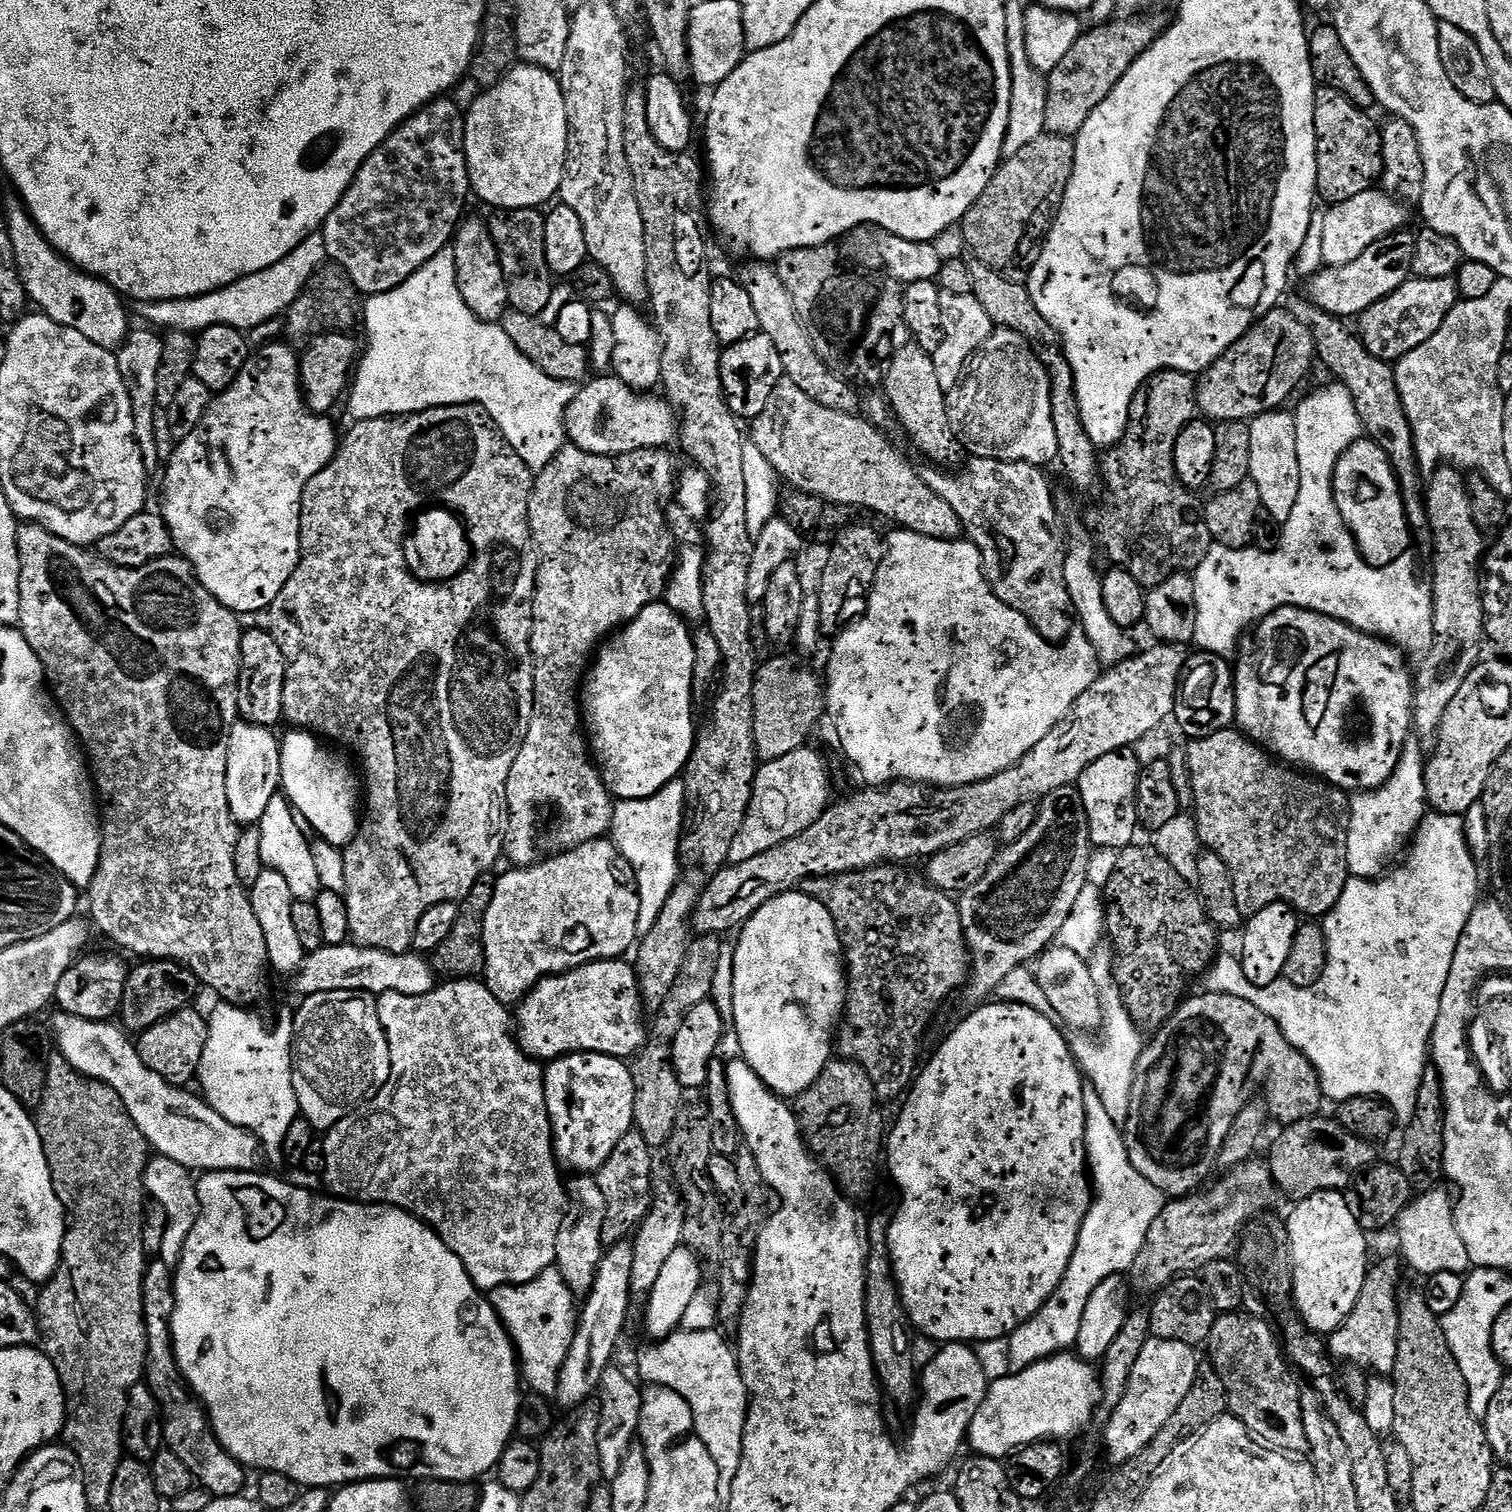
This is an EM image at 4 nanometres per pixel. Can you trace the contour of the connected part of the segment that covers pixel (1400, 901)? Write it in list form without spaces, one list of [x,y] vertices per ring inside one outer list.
[[[1429,811],[1414,833],[1414,839],[1403,857],[1405,860],[1401,868],[1393,867],[1387,874],[1375,880],[1350,878],[1346,882],[1346,886],[1342,890],[1342,898],[1338,898],[1335,908],[1329,910],[1327,916],[1322,920],[1328,957],[1326,958],[1326,970],[1322,970],[1322,978],[1318,978],[1318,982],[1314,982],[1314,986],[1296,988],[1283,978],[1275,980],[1270,986],[1254,986],[1254,982],[1250,982],[1246,978],[1239,959],[1223,954],[1215,957],[1214,963],[1202,976],[1203,987],[1207,991],[1230,994],[1234,998],[1246,998],[1246,1002],[1254,1002],[1254,1006],[1258,1006],[1258,1010],[1262,1010],[1262,1014],[1270,1014],[1270,1018],[1274,1018],[1274,1022],[1278,1022],[1282,1034],[1286,1034],[1290,1046],[1297,1048],[1314,1066],[1320,1079],[1320,1091],[1327,1099],[1329,1096],[1333,1102],[1339,1102],[1359,1096],[1377,1096],[1392,1109],[1392,1113],[1401,1125],[1408,1124],[1414,1118],[1414,1106],[1418,1106],[1418,1086],[1422,1082],[1424,1069],[1430,1064],[1432,1031],[1438,1022],[1442,990],[1446,990],[1446,978],[1450,978],[1450,962],[1454,962],[1454,950],[1458,950],[1458,938],[1462,938],[1462,930],[1482,896],[1480,893],[1480,872],[1476,869],[1476,860],[1472,857],[1471,850],[1468,849],[1468,836],[1464,833],[1464,822],[1459,816]]]

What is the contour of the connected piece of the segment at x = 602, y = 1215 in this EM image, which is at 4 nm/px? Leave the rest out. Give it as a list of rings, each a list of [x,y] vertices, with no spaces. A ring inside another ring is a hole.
[[[576,1174],[566,1184],[566,1196],[576,1207],[576,1213],[571,1213],[570,1219],[561,1228],[556,1246],[556,1263],[554,1267],[562,1274],[562,1278],[575,1292],[583,1298],[594,1286],[596,1272],[600,1268],[600,1259],[604,1257],[606,1245],[602,1242],[602,1226],[606,1218],[606,1198],[598,1186],[595,1175]]]

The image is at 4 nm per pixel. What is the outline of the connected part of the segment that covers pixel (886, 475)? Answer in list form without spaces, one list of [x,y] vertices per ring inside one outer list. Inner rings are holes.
[[[787,378],[780,381],[780,385],[774,390],[774,394],[770,394],[770,402],[766,402],[766,410],[762,410],[762,414],[758,414],[756,419],[750,424],[750,440],[756,444],[757,448],[766,456],[768,462],[773,466],[776,475],[781,481],[789,480],[793,485],[793,489],[809,492],[811,496],[818,496],[821,500],[826,500],[830,504],[842,504],[849,509],[869,508],[872,512],[877,512],[880,516],[885,516],[888,520],[893,520],[893,525],[899,526],[901,529],[909,532],[917,532],[923,536],[930,538],[938,538],[939,540],[959,540],[962,536],[962,527],[958,514],[951,508],[950,502],[946,502],[946,498],[942,498],[938,494],[934,494],[934,490],[930,490],[930,486],[926,486],[923,475],[899,452],[898,449],[892,448],[892,444],[883,436],[881,429],[873,424],[871,420],[860,414],[842,414],[838,410],[826,410],[826,406],[818,406],[818,402],[814,402],[814,398],[810,398],[806,394],[802,394],[802,390],[798,390],[798,386],[794,386],[794,382],[790,382]]]

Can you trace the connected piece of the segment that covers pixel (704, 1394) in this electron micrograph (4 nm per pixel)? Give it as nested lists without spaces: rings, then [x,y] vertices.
[[[701,1286],[686,1305],[681,1330],[650,1344],[638,1356],[639,1379],[645,1385],[670,1389],[690,1406],[695,1432],[718,1468],[718,1498],[726,1502],[741,1461],[742,1438],[747,1416],[748,1388],[741,1376],[739,1357],[723,1336],[711,1330],[718,1324],[718,1300]]]

